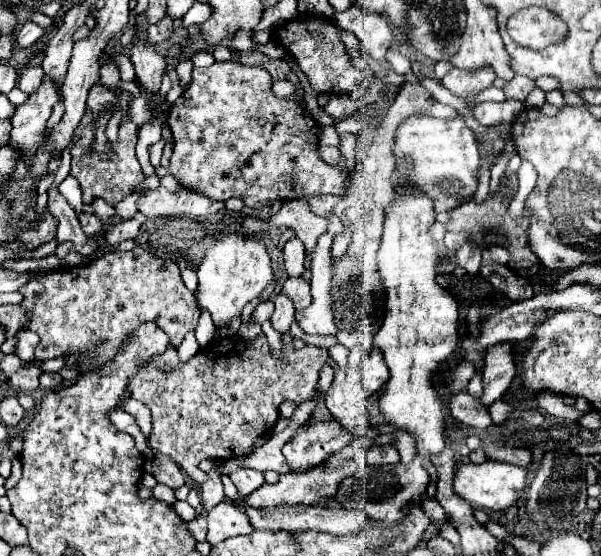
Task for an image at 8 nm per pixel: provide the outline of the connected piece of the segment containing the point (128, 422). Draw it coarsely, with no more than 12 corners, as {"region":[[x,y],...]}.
{"region":[[122,408],[108,414],[118,430],[134,436],[136,422]]}

